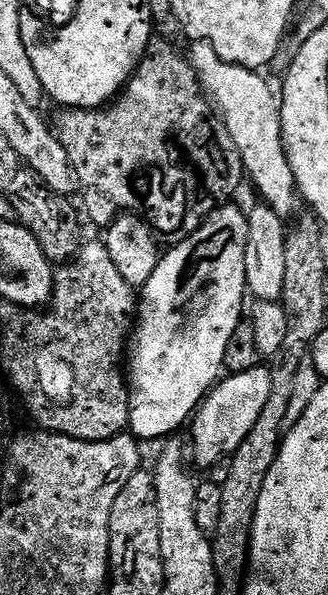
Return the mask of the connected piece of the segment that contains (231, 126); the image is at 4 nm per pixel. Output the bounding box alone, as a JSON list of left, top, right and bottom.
[190,56,301,220]

